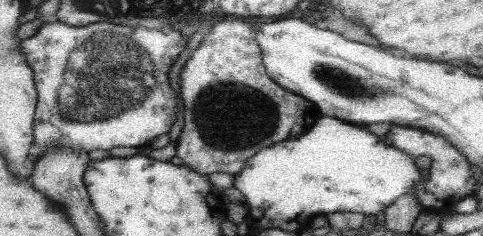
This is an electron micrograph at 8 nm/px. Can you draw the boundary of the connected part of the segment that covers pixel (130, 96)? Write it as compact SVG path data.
M55 19L44 22L35 34L20 40L19 47L25 63L31 68L36 91L32 143L41 148L39 157L51 147L89 153L95 149L109 150L113 146L147 146L153 138L169 133L178 111L178 98L169 85L167 72L185 46L187 39L183 39L179 30L171 28L149 30L107 22L74 27Z

